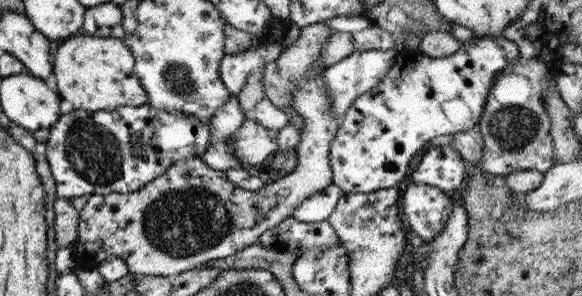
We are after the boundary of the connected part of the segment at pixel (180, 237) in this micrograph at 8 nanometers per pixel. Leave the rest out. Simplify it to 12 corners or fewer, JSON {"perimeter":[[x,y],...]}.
{"perimeter":[[301,27],[264,96],[303,117],[296,166],[255,191],[199,156],[90,195],[74,268],[172,278],[256,244],[332,184],[319,49]]}

